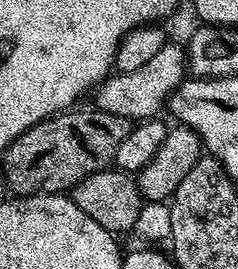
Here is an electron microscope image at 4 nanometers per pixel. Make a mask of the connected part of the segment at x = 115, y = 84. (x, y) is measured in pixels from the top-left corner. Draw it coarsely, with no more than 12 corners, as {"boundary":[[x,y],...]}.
{"boundary":[[166,42],[139,70],[95,89],[95,107],[129,122],[157,115],[188,72]]}

